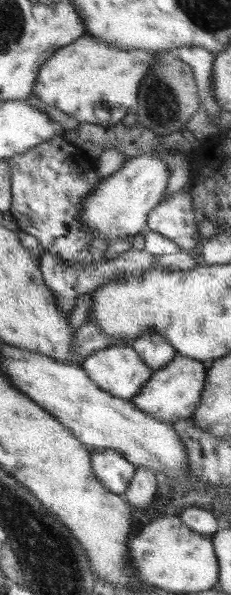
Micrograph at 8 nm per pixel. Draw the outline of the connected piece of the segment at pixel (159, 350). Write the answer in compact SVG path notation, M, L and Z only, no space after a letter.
M152 332L134 339L131 346L154 371L162 369L177 354L176 348L164 336Z

